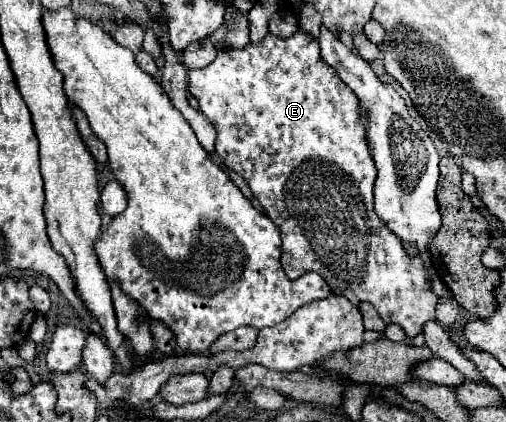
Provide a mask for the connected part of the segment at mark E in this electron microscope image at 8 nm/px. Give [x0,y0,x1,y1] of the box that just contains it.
[189,32,439,338]

